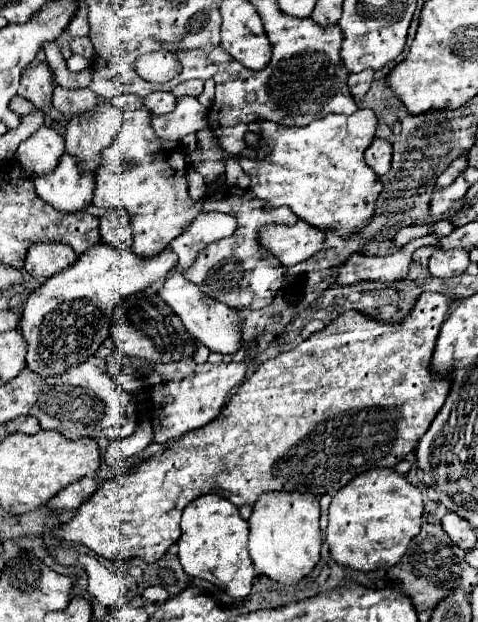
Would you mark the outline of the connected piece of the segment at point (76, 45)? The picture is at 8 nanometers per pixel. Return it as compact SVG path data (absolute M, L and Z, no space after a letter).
M88 37L72 39L70 41L70 49L72 49L72 53L80 53L82 57L86 57L88 61L92 61L92 57L94 57L94 45L90 43Z

